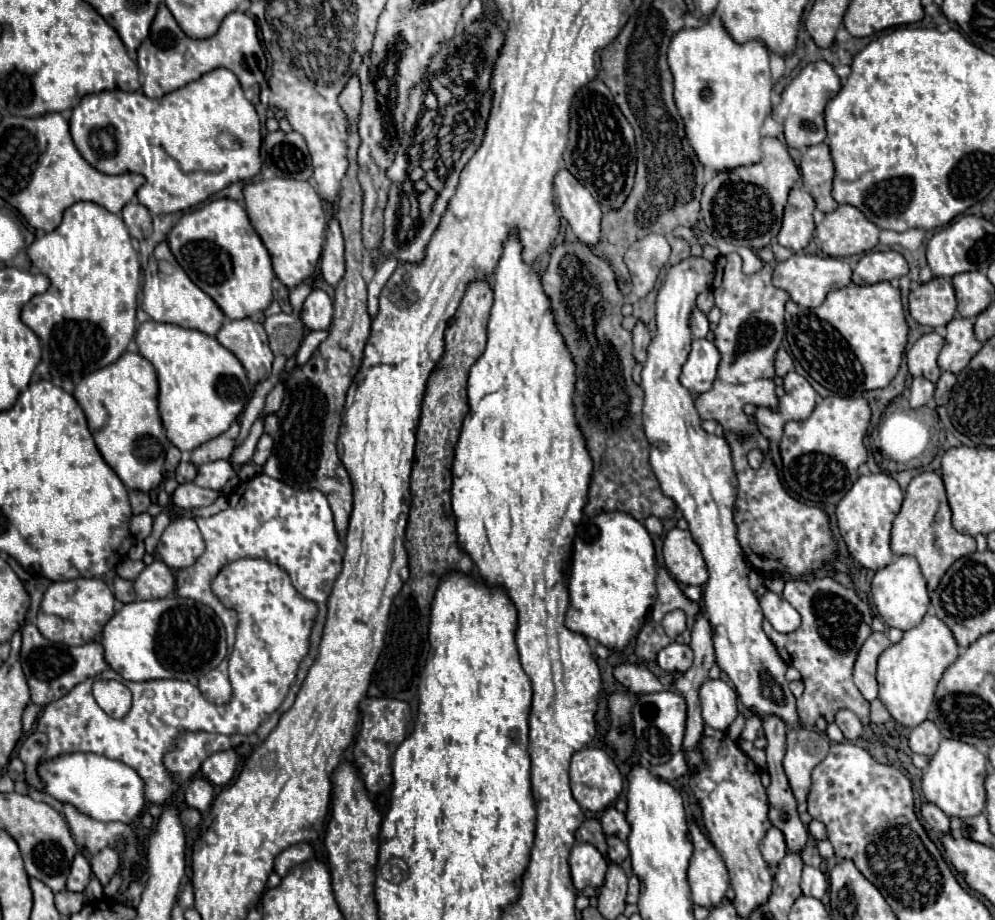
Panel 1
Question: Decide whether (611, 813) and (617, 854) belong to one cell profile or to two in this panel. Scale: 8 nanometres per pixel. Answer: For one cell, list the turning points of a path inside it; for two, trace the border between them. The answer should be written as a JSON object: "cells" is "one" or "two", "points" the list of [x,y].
{"cells":"two","points":[[607,835],[617,836],[618,838],[620,838],[620,840],[622,840],[622,842],[627,843]]}

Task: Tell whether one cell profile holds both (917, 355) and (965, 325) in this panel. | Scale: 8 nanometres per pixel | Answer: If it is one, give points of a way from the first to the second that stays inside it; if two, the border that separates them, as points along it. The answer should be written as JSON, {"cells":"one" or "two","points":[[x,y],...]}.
{"cells":"two","points":[[943,334],[944,345],[937,359],[938,366],[943,371]]}

